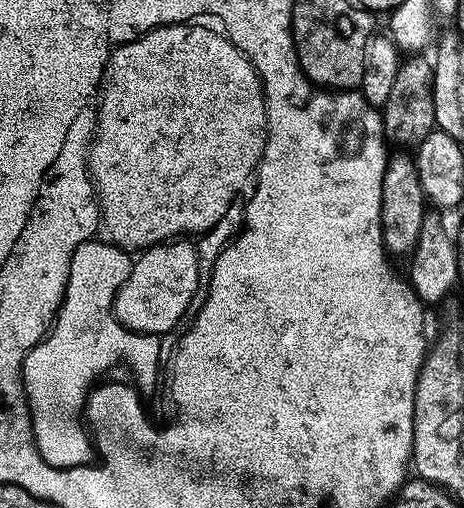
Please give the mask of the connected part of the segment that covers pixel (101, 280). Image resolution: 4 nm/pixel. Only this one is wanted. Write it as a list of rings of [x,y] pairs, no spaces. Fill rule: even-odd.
[[[96,243],[93,246],[82,246],[74,256],[66,308],[62,311],[57,330],[48,342],[42,343],[35,350],[22,369],[22,387],[30,409],[30,428],[34,443],[42,459],[59,471],[70,470],[73,466],[85,466],[91,461],[92,438],[84,429],[83,422],[78,419],[78,402],[82,402],[82,394],[86,394],[86,382],[90,382],[90,378],[94,378],[94,374],[98,374],[102,366],[110,366],[114,358],[130,358],[130,362],[134,362],[134,370],[138,370],[138,378],[142,378],[142,384],[137,389],[146,386],[146,382],[154,382],[154,361],[159,359],[154,337],[135,338],[134,334],[126,334],[126,330],[118,330],[118,326],[114,326],[114,318],[110,318],[110,294],[114,294],[114,286],[118,286],[118,282],[124,277],[126,258],[118,254],[117,246],[97,246]]]

